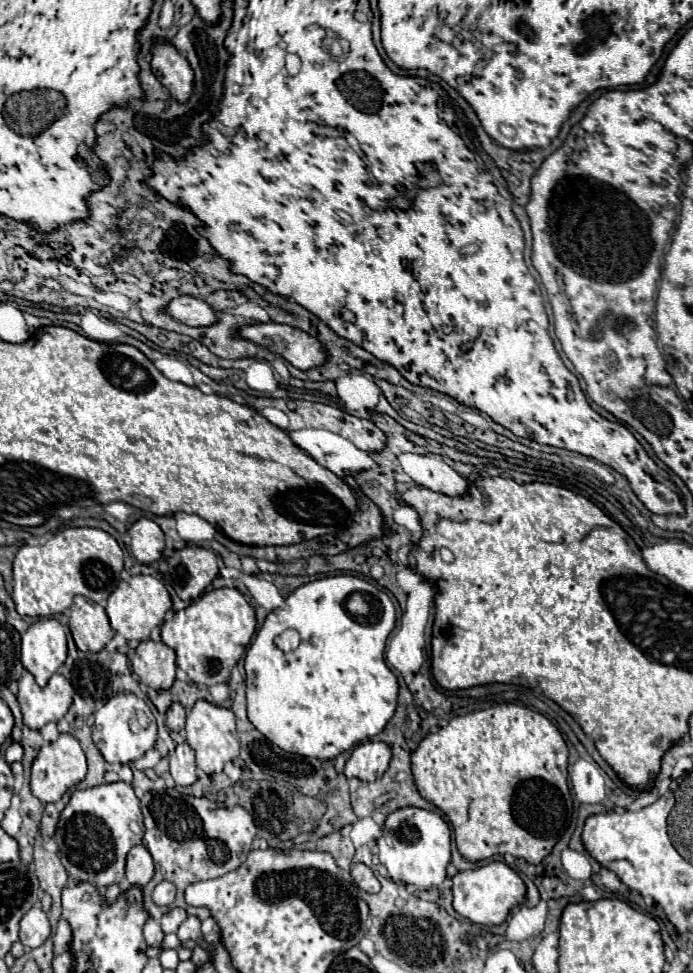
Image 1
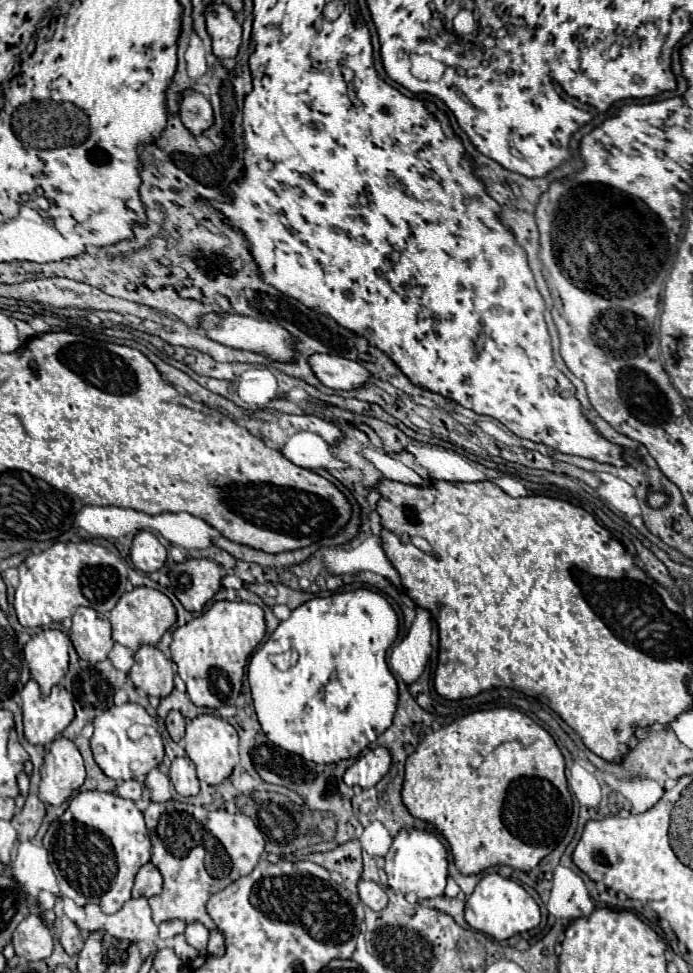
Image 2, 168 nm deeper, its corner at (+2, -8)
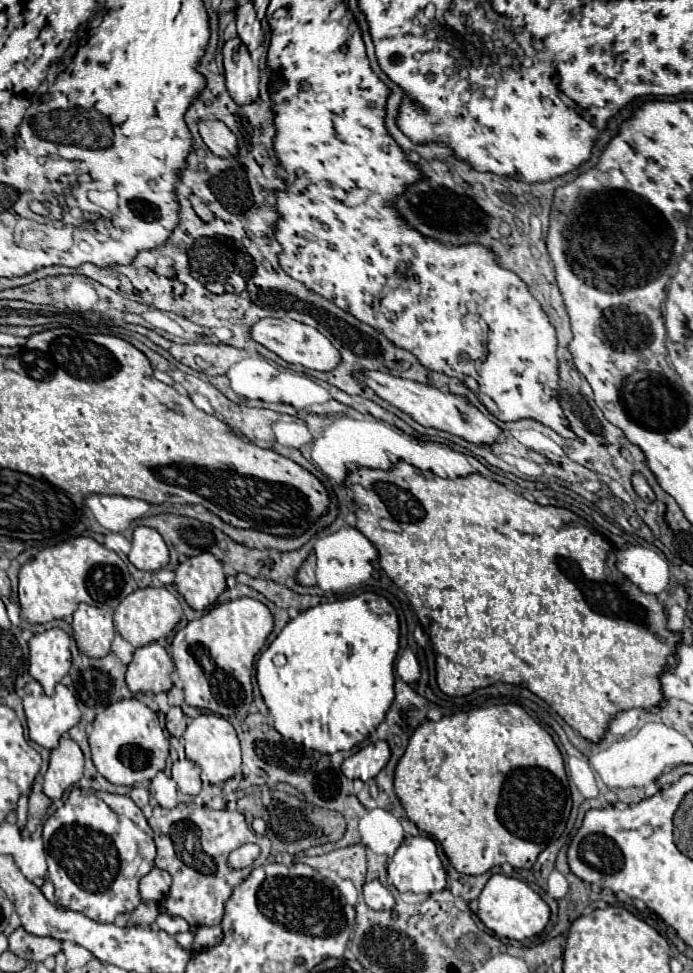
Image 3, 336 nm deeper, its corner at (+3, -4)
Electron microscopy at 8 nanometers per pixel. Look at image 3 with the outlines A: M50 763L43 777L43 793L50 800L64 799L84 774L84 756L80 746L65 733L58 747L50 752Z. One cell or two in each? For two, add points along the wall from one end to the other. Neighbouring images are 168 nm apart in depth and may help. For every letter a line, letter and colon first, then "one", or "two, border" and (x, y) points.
A: one

